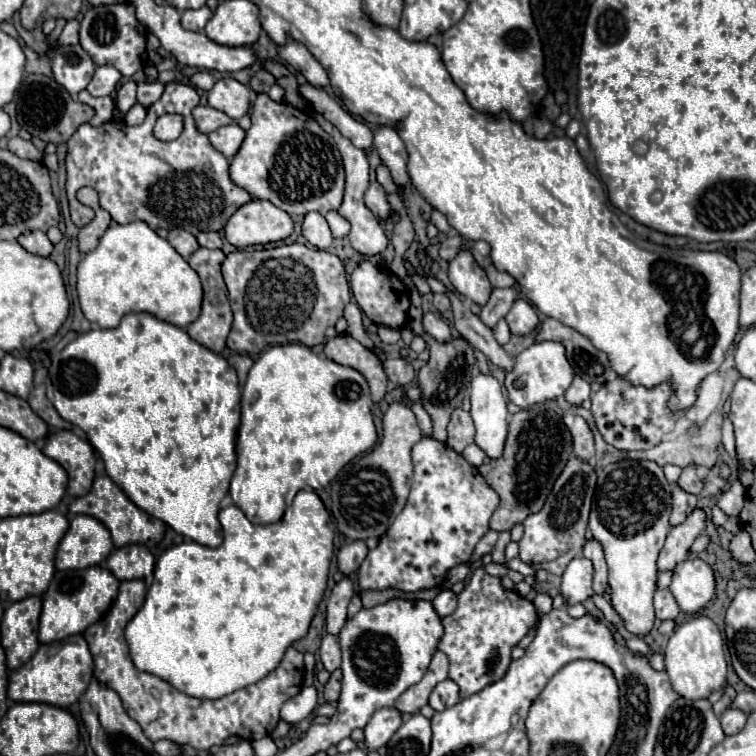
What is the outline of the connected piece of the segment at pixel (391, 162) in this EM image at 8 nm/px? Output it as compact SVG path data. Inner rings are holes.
M380 125L378 131L374 133L374 147L376 147L380 159L390 169L394 181L400 187L404 187L410 181L408 179L408 171L406 171L408 153L406 153L404 141L396 133L396 129L394 127L386 127L386 125Z

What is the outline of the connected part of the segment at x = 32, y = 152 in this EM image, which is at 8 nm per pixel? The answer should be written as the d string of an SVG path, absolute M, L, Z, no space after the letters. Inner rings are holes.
M12 137L8 139L8 151L12 151L14 155L18 157L24 157L24 159L32 159L32 161L42 161L42 153L26 139L22 137Z

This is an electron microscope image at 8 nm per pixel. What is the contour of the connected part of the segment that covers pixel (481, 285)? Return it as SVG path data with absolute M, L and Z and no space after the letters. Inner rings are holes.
M468 249L460 251L460 255L456 255L456 259L450 261L448 277L450 277L452 287L458 293L462 293L464 297L472 299L480 307L488 303L490 293L492 293L492 285L486 277L484 269L472 259L472 253Z

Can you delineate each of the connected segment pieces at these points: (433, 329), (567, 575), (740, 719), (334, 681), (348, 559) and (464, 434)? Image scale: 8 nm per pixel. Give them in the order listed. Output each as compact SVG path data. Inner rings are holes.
M426 313L422 323L424 323L424 331L430 337L434 337L438 343L446 343L446 341L452 339L452 331L450 331L450 327L448 327L448 323L444 319L440 319L440 317L432 315L432 313Z
M574 557L568 563L562 575L562 585L560 585L566 605L584 603L592 595L592 575L594 575L594 569L590 559Z
M730 707L730 709L726 709L726 711L722 713L720 723L722 723L722 729L724 729L726 735L734 735L734 733L738 733L738 731L744 727L744 723L746 723L746 713L740 711L740 709Z
M334 671L334 673L330 675L330 681L328 681L326 687L324 687L324 699L326 699L328 703L338 701L338 697L340 697L340 681L342 681L342 671Z
M350 541L338 551L338 569L342 575L352 575L364 561L368 547L364 541Z
M456 409L448 423L448 447L462 453L466 445L474 441L474 423L470 413L464 409Z

